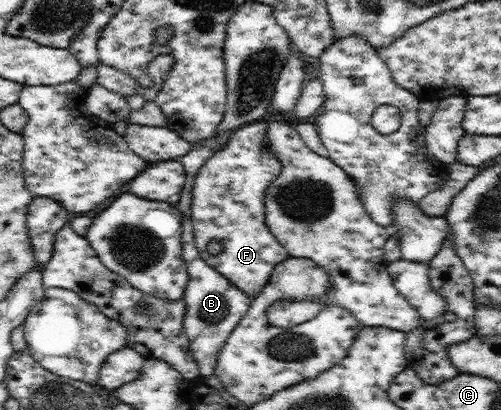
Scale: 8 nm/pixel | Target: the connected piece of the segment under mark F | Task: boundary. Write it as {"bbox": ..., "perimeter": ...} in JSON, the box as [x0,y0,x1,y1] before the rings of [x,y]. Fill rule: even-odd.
{"bbox":[190,120,290,299],"perimeter":[[[258,120],[244,125],[241,129],[231,132],[228,144],[214,155],[199,169],[191,188],[192,201],[190,218],[193,223],[195,243],[205,263],[209,264],[219,274],[227,277],[239,290],[245,292],[249,299],[255,299],[263,291],[277,263],[290,257],[287,249],[271,233],[266,224],[265,193],[267,187],[283,170],[281,163],[272,153],[268,143],[267,121]],[[215,240],[219,242],[223,251],[219,255],[211,255],[207,251],[207,243]]]}

